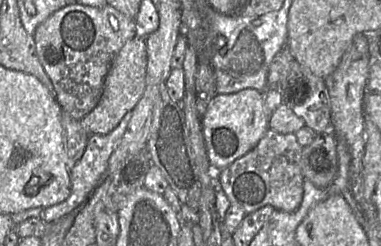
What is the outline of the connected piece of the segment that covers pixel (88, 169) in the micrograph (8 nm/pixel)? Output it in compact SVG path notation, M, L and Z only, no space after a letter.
M128 113L124 116L120 124L111 132L107 134L91 135L89 137L83 156L70 168L70 195L63 202L47 208L42 208L40 218L46 222L54 222L63 219L89 197L94 186L99 183L101 176L106 172L109 159L116 150L119 138L123 138L130 118L131 113Z

